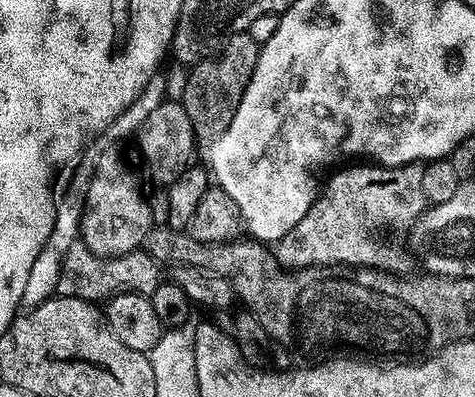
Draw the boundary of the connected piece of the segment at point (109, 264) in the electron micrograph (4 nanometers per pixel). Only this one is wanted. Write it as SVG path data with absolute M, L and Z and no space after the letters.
M77 240L74 244L70 244L70 252L66 252L66 260L60 265L56 294L62 298L77 298L78 300L86 300L93 304L107 303L108 299L119 294L143 294L151 296L161 284L162 275L160 273L162 273L160 263L155 262L143 248L131 250L129 254L123 254L122 256L103 258L94 252L90 252L90 248L86 248L84 241Z

